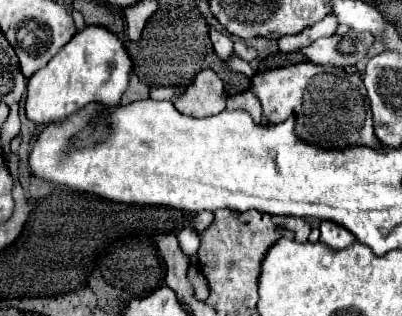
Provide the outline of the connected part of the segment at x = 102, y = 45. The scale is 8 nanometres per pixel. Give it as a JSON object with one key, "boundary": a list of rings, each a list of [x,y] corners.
{"boundary":[[[88,25],[78,31],[58,53],[50,59],[50,65],[42,67],[28,81],[26,115],[34,123],[50,123],[72,115],[92,101],[100,101],[106,107],[116,107],[128,87],[132,61],[124,43],[102,29],[100,25]]]}

